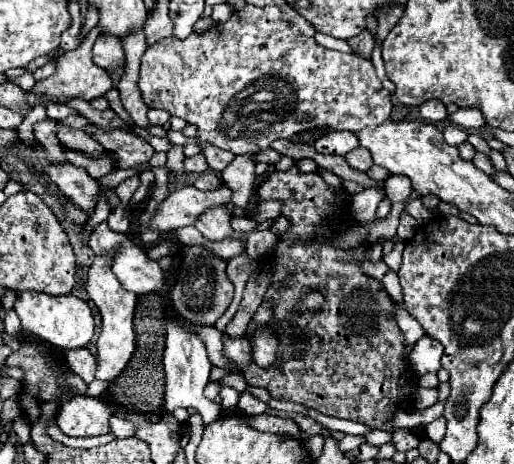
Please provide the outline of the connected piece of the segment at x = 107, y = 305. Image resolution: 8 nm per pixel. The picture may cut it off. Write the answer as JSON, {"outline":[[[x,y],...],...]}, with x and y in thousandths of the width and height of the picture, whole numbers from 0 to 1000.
{"outline":[[[216,547],[185,552],[169,586],[169,634],[196,677],[196,720],[189,728],[189,802],[185,815],[216,823],[247,789],[255,763],[263,759],[263,716],[259,716],[259,668],[267,634],[247,629],[216,582]]]}

